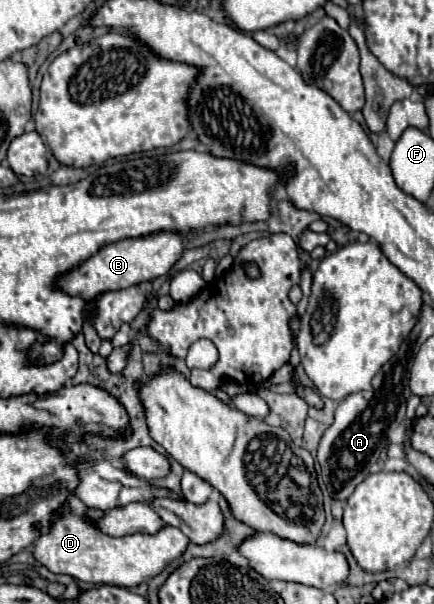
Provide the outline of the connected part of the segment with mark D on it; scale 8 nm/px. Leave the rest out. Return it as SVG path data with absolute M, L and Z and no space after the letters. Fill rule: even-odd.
M65 505L65 507L61 507L61 515L55 521L55 525L51 527L51 531L47 535L41 535L33 543L33 555L51 573L71 575L71 577L75 577L79 581L85 581L85 583L105 583L105 585L119 585L119 587L137 587L143 581L149 581L149 579L157 577L173 559L179 559L185 553L187 545L189 545L187 535L179 527L171 527L171 525L161 527L161 531L157 531L153 535L149 535L149 533L135 533L135 535L125 535L125 537L109 537L109 535L101 533L99 529L95 529L91 523L85 523L81 515L73 515L71 509Z

